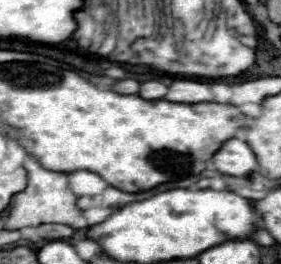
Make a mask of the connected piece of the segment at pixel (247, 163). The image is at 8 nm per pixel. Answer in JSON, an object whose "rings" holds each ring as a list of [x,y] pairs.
{"rings":[[[230,138],[214,156],[210,166],[224,176],[248,176],[256,166],[256,156],[248,150],[248,144],[240,138]]]}

